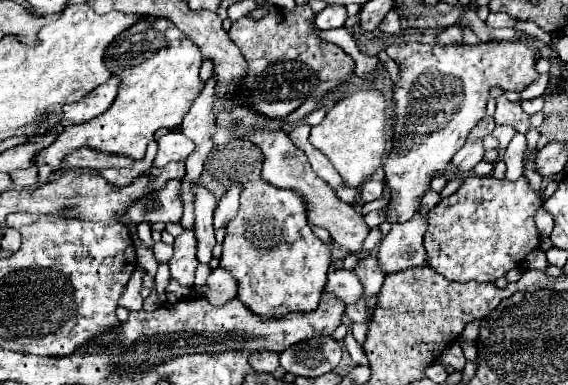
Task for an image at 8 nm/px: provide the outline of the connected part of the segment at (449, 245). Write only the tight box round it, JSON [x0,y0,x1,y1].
[423,176,541,282]

